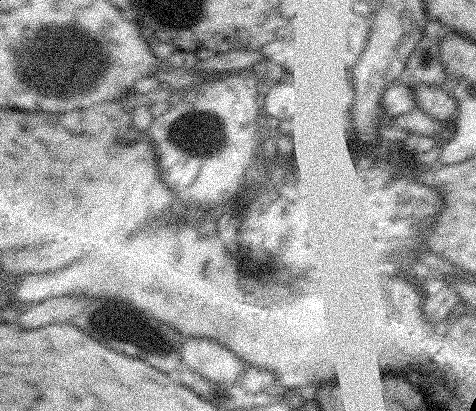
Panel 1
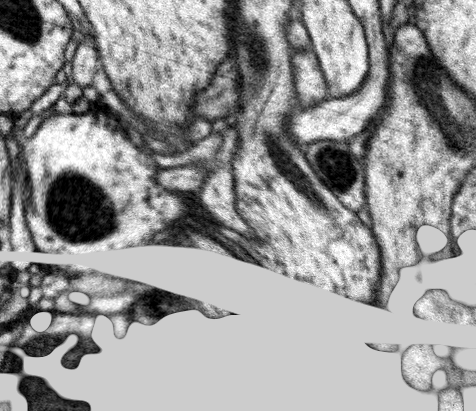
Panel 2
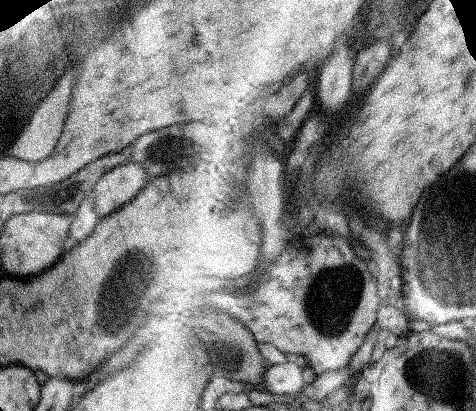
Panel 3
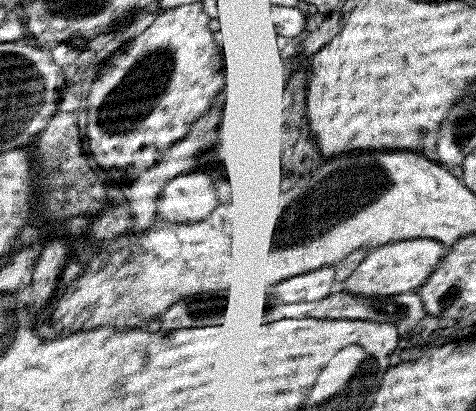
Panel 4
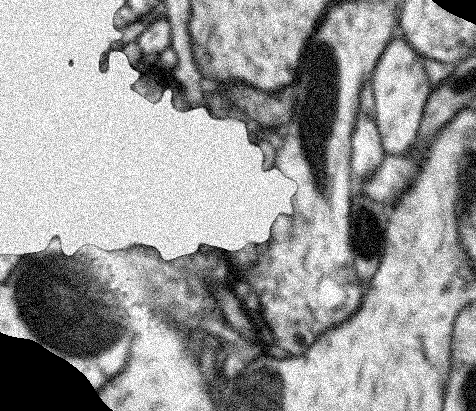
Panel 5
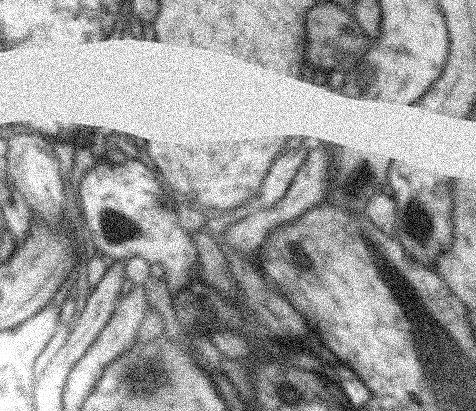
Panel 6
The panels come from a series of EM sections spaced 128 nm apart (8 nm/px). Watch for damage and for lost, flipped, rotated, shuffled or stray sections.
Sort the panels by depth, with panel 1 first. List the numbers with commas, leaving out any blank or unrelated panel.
1, 3, 4, 5, 2, 6

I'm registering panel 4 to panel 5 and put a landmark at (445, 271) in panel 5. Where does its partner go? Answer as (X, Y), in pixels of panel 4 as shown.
(290, 380)

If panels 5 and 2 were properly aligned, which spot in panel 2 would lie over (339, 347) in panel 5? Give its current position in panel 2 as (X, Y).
(373, 298)

